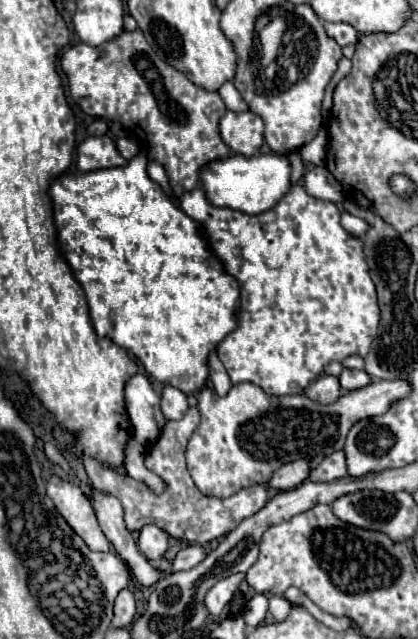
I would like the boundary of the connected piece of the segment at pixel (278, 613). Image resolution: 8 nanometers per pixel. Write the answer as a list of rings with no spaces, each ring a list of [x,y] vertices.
[[[280,595],[270,597],[270,613],[272,613],[274,621],[284,621],[286,615],[288,615],[288,611],[290,611],[290,607],[292,605],[284,597],[280,597]]]

